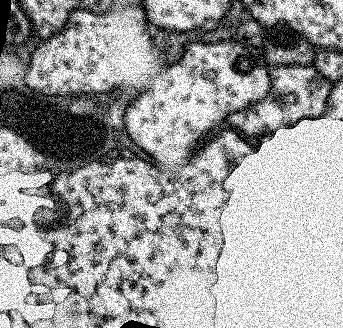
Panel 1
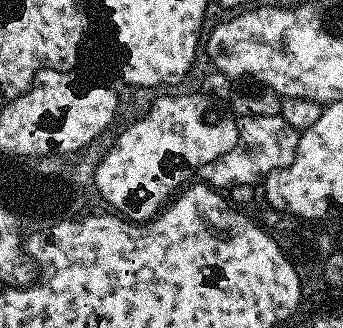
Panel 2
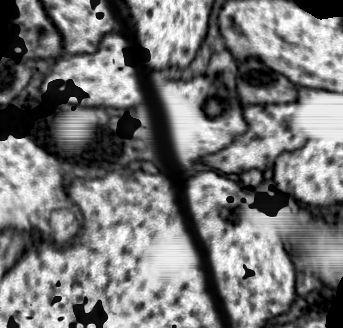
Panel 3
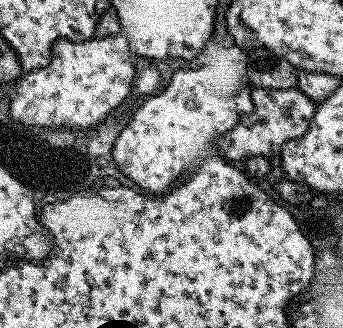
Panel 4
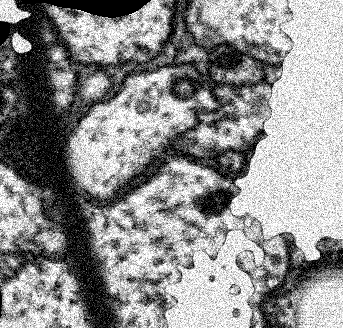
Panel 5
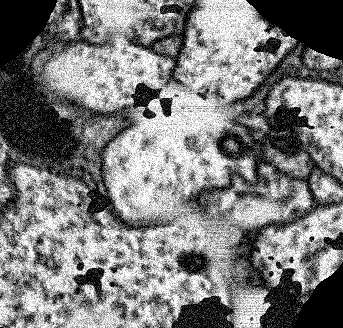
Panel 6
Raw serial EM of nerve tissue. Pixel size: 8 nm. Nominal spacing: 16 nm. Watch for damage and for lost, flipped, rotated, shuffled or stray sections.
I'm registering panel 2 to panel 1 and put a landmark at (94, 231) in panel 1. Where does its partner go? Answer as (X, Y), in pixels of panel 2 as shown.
(68, 289)

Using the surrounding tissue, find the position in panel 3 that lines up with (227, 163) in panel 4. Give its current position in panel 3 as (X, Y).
(222, 176)

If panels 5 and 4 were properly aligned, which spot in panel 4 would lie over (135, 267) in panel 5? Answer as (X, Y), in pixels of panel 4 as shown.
(179, 262)

